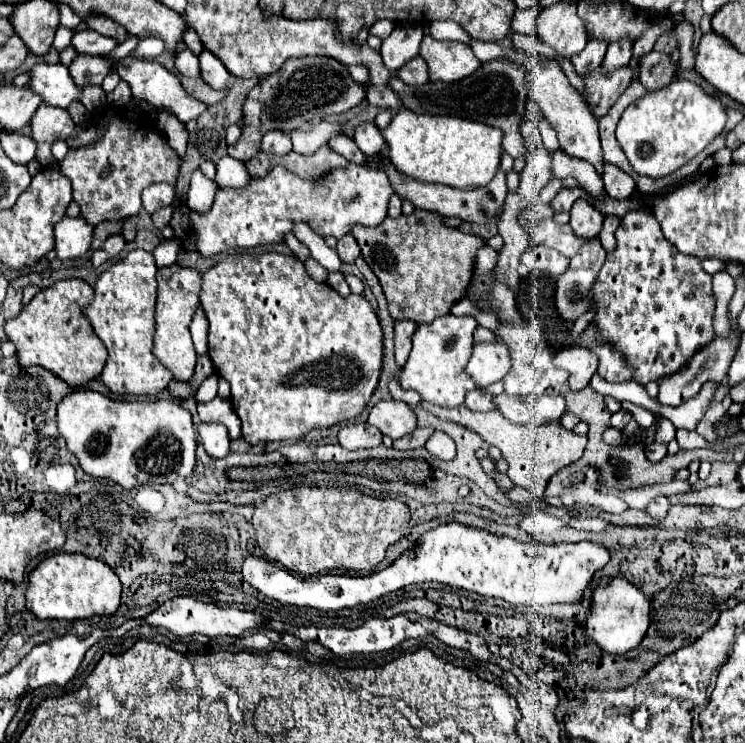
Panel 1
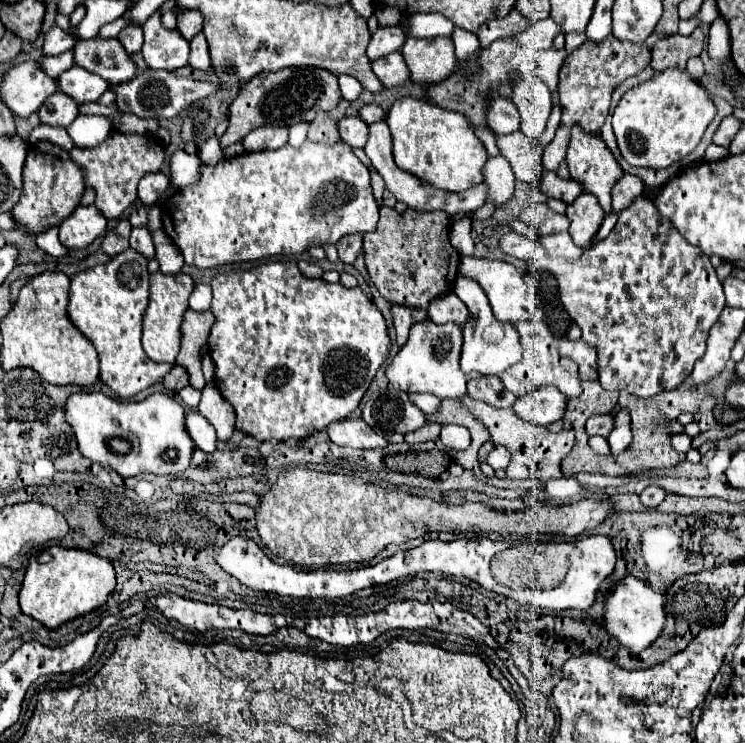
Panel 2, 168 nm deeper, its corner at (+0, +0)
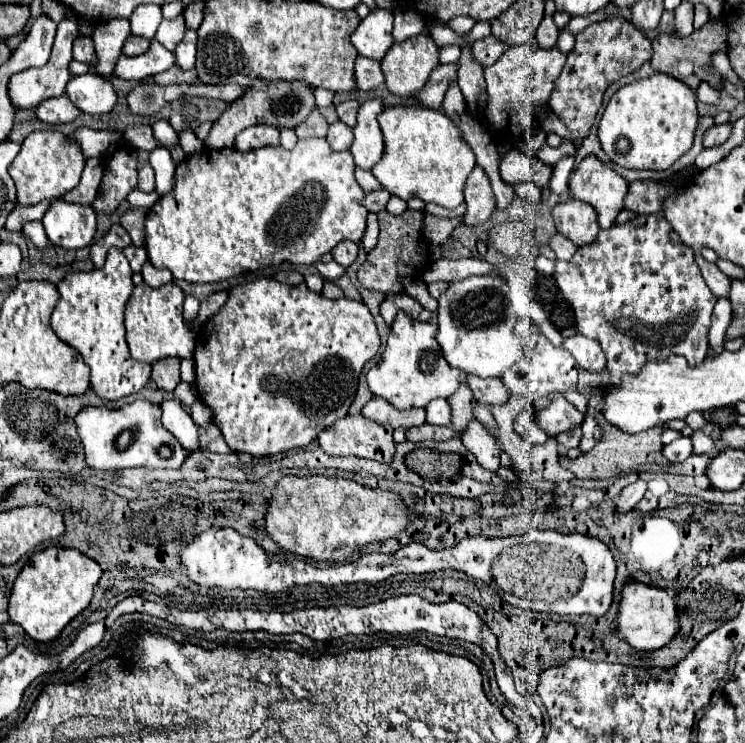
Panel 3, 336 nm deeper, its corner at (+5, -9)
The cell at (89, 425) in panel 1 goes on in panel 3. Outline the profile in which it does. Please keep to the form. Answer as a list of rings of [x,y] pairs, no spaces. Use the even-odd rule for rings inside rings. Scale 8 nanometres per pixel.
[[[134,401],[122,409],[106,409],[106,407],[84,407],[76,415],[78,435],[84,445],[84,461],[92,469],[130,469],[130,467],[150,467],[150,469],[178,469],[184,459],[186,451],[168,433],[160,421],[160,407],[150,401]],[[120,435],[130,437],[130,441],[120,449],[118,439]],[[168,445],[172,449],[170,459],[160,457],[160,447]]]

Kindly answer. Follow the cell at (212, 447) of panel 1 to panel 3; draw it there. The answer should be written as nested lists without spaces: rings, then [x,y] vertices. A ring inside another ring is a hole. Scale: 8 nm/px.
[[[164,401],[162,405],[162,423],[164,427],[180,441],[180,445],[192,453],[200,451],[200,439],[198,439],[198,427],[194,425],[192,417],[186,413],[186,409],[180,405],[180,401]]]

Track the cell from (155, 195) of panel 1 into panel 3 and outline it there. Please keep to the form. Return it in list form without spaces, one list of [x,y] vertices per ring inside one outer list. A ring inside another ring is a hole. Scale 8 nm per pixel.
[[[142,165],[138,171],[138,189],[142,193],[152,193],[156,189],[156,181],[154,181],[154,169],[150,165]]]

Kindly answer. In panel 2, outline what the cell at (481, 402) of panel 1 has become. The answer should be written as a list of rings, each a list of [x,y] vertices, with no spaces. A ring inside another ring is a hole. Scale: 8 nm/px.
[[[479,376],[475,380],[469,380],[467,394],[475,400],[483,400],[483,402],[495,404],[499,408],[513,406],[513,402],[517,400],[515,394],[511,394],[497,376]]]

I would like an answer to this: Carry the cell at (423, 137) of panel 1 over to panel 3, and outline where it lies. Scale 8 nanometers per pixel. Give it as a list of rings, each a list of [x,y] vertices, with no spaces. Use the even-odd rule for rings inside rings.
[[[394,105],[378,115],[378,123],[384,135],[386,153],[380,163],[374,165],[372,173],[392,195],[406,201],[418,197],[424,203],[432,201],[448,209],[464,203],[462,189],[468,173],[476,167],[476,157],[460,129],[442,111]]]

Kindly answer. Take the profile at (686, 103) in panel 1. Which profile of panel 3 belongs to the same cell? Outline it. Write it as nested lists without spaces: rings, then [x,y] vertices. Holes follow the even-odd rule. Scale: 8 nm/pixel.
[[[656,73],[616,91],[598,123],[604,153],[624,169],[668,169],[694,143],[698,129],[696,93],[674,77]]]

